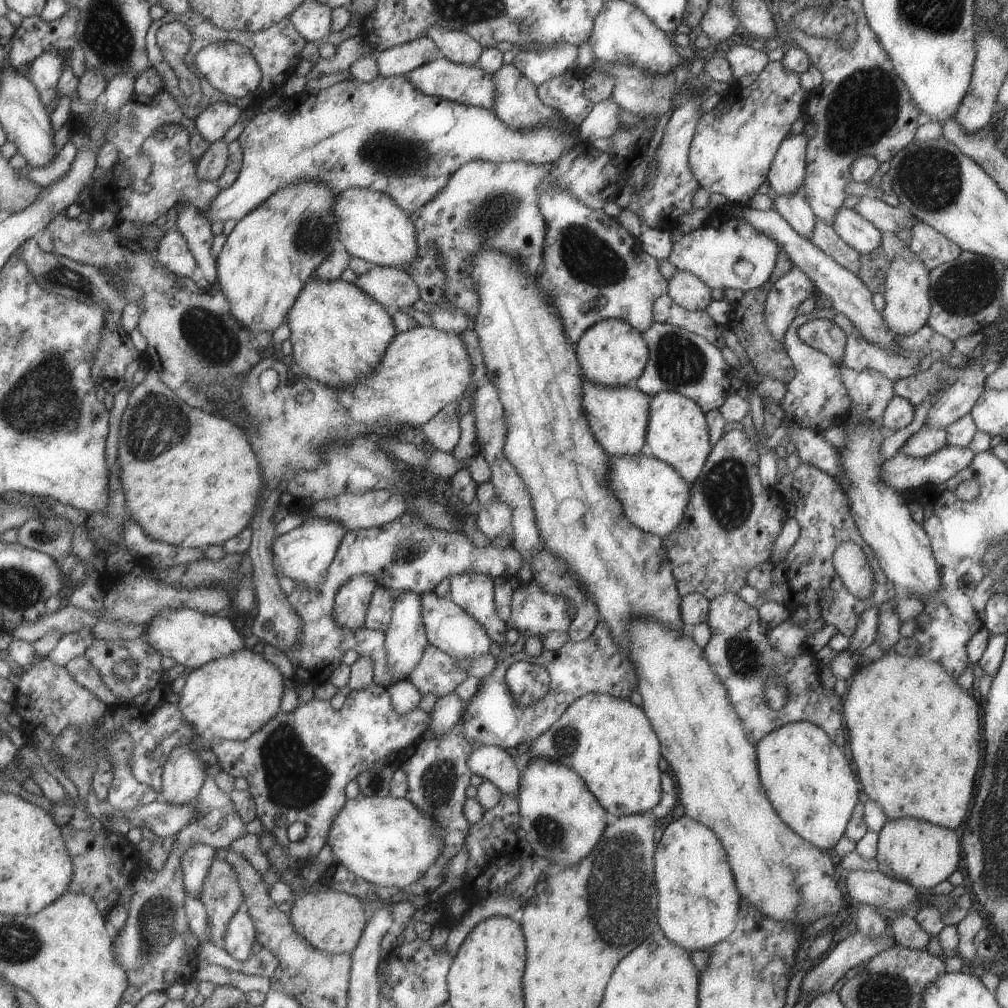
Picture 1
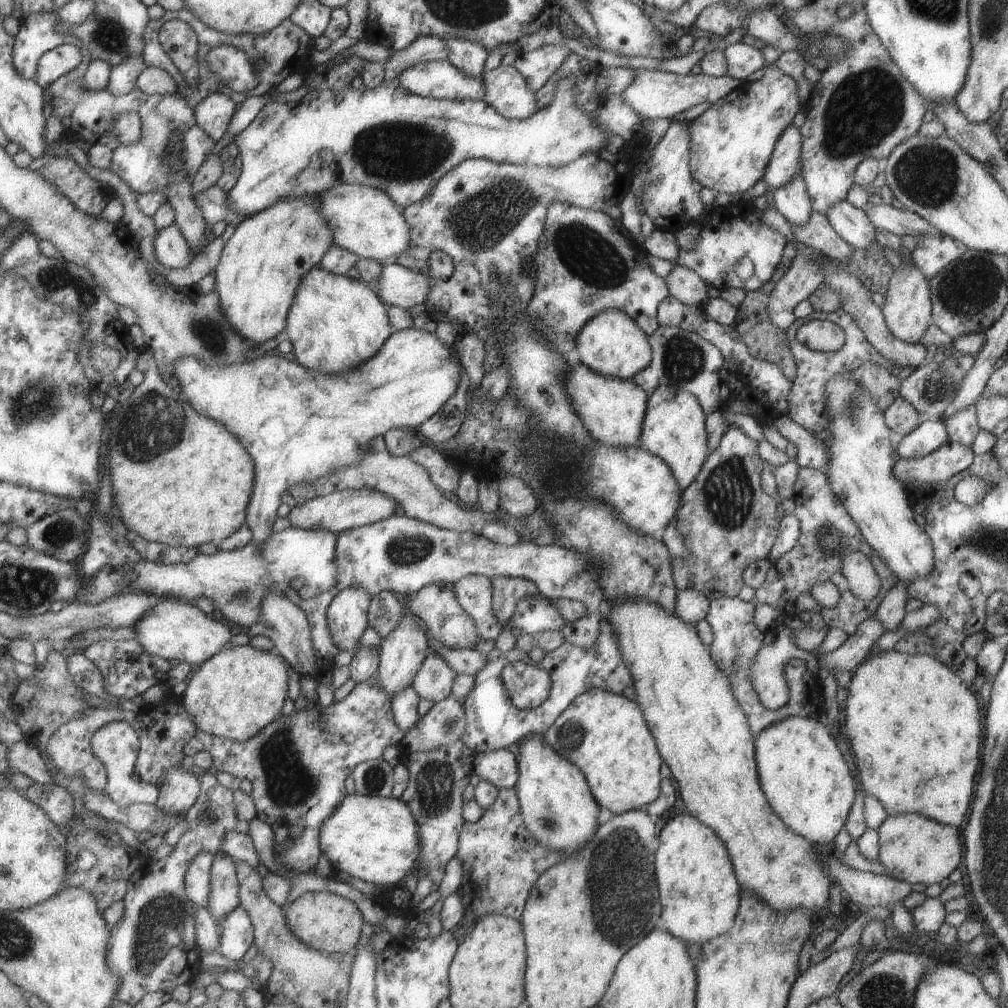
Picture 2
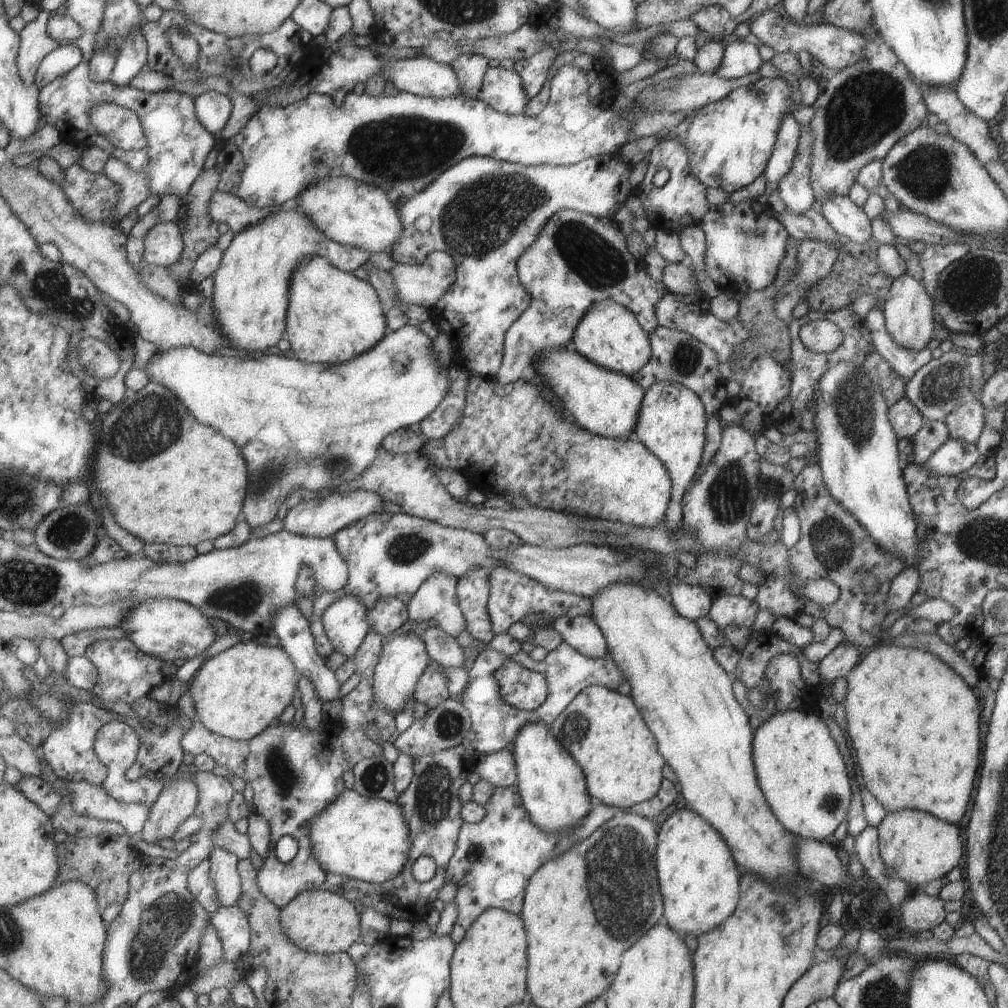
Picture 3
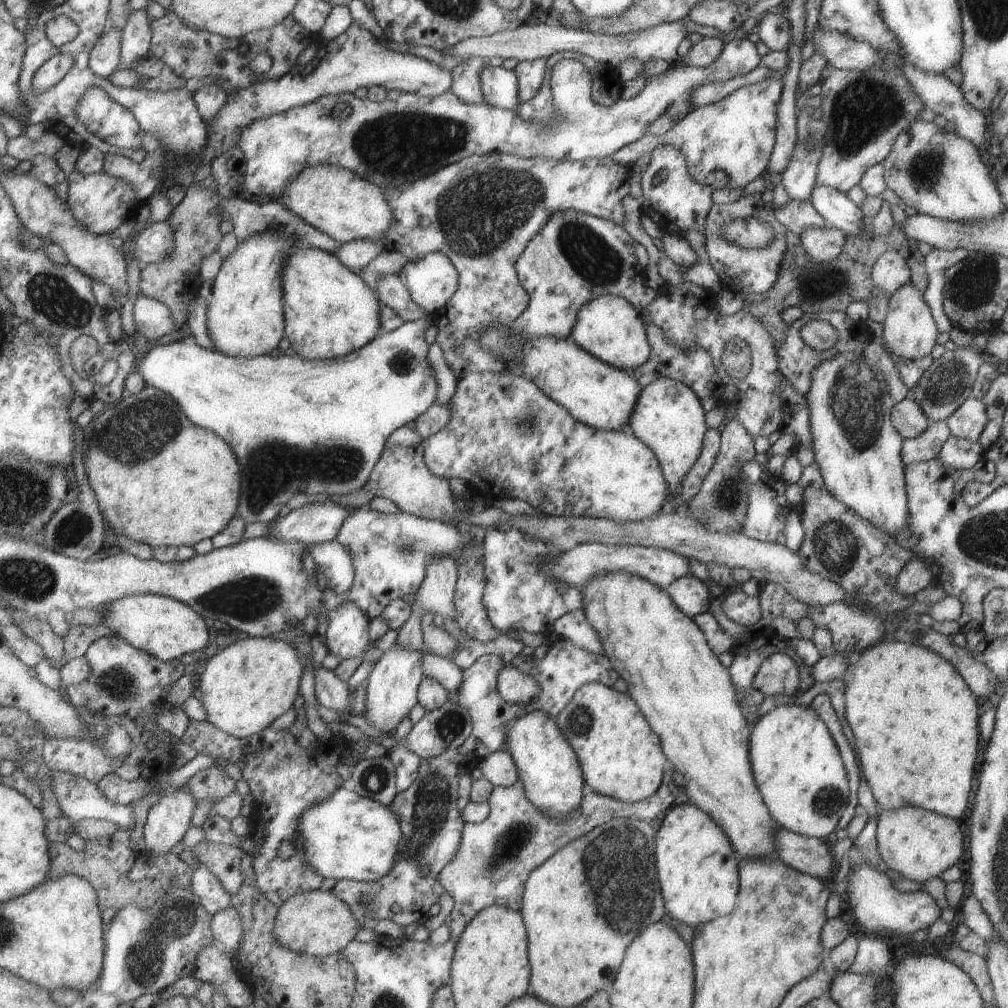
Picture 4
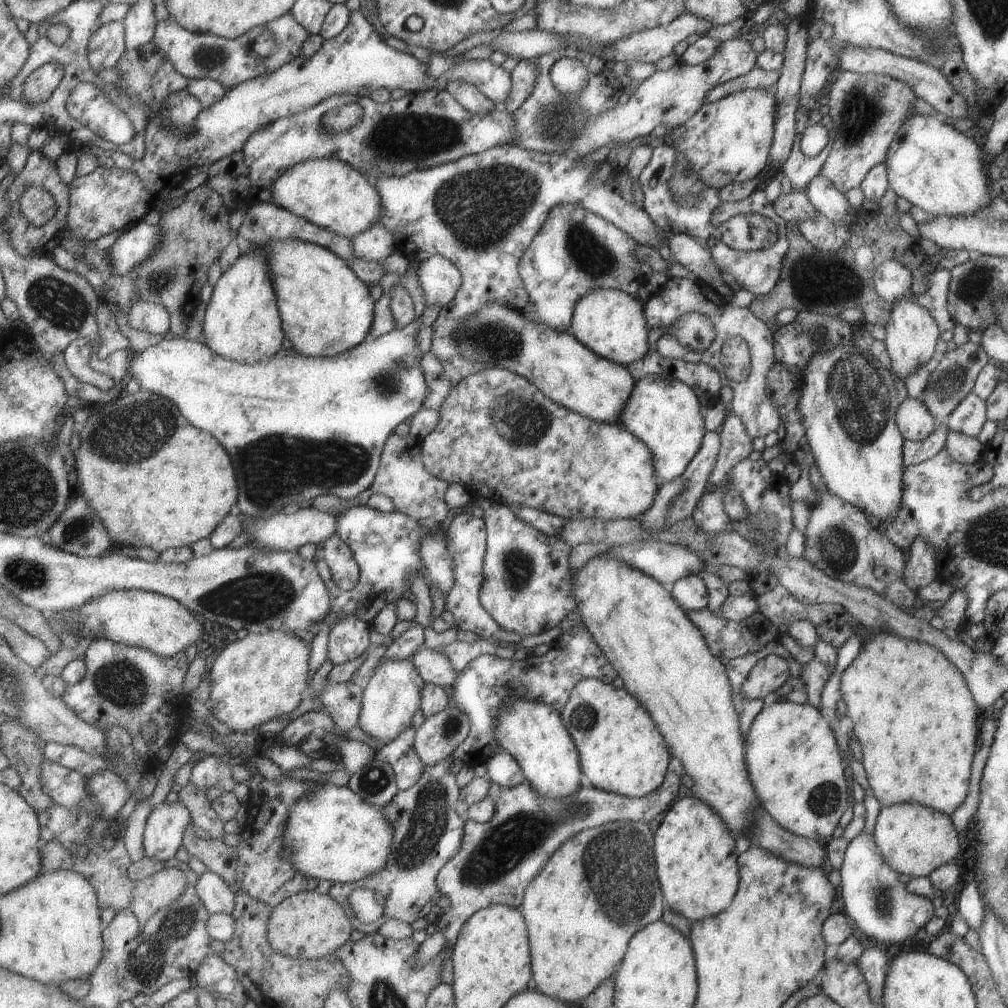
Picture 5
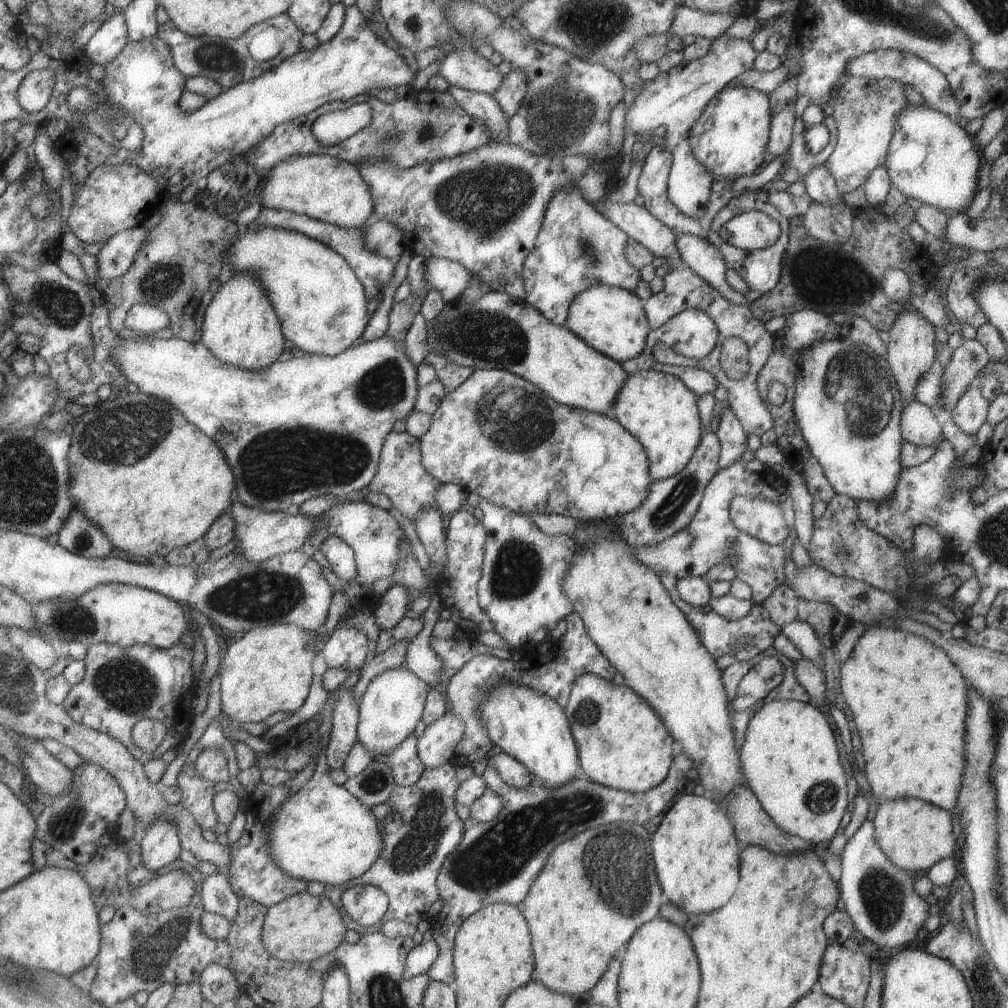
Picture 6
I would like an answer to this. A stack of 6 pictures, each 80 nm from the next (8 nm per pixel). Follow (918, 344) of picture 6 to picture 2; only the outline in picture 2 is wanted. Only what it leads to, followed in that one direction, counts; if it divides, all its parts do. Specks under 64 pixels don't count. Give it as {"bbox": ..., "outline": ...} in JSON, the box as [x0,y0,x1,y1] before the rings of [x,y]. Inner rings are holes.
{"bbox":[882,256,931,345],"outline":[[[900,256],[900,262],[892,269],[892,274],[884,294],[884,305],[882,313],[888,331],[900,341],[916,345],[920,342],[920,338],[924,335],[925,329],[931,324],[931,301],[930,301],[930,286],[928,280],[923,276],[923,273],[908,260],[903,261]]]}

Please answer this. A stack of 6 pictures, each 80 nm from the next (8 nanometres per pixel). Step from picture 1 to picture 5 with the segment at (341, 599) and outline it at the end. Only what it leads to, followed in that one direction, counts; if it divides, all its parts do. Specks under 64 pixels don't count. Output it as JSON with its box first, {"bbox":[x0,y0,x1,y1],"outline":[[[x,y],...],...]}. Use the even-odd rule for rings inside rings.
{"bbox":[326,615,370,665],"outline":[[[341,615],[328,632],[326,658],[333,665],[357,658],[369,644],[370,630],[370,625],[357,616]]]}

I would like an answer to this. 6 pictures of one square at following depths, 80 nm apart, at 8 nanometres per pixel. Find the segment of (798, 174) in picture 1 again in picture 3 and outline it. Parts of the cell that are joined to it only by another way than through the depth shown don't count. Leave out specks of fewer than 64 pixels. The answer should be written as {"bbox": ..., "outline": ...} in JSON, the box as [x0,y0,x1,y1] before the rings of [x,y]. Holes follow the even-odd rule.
{"bbox":[764,113,800,182],"outline":[[[783,113],[779,119],[778,131],[774,147],[767,161],[764,178],[769,182],[779,181],[780,178],[791,168],[795,147],[800,135],[799,125],[789,113]]]}

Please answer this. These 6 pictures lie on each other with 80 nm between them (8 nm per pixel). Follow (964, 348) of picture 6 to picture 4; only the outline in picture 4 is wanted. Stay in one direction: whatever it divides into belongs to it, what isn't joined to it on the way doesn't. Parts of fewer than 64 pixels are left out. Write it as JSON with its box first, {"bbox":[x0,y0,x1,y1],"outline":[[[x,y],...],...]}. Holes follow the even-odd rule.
{"bbox":[909,347,988,421],"outline":[[[975,347],[959,348],[953,351],[945,351],[939,358],[932,360],[928,368],[911,388],[909,396],[917,402],[921,412],[928,421],[945,421],[971,393],[971,387],[975,380],[977,368],[981,362],[988,359],[984,352],[976,352]]]}

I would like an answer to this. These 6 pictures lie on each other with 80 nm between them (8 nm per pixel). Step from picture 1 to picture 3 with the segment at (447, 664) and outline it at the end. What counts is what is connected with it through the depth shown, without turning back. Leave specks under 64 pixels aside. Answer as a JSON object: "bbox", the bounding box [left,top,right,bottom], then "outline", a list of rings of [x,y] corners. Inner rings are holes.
{"bbox":[412,660,450,709],"outline":[[[430,660],[425,671],[421,674],[412,695],[416,703],[424,704],[427,709],[437,707],[441,702],[450,698],[440,668],[441,666]]]}

